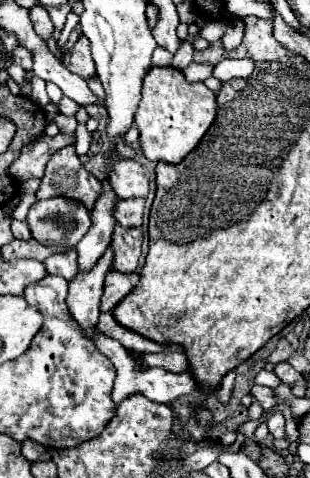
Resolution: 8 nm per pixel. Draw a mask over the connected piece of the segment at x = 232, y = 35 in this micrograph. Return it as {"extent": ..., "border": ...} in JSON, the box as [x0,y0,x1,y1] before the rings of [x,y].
{"extent":[222,21,244,51],"border":[[[241,21],[235,22],[232,25],[222,37],[226,51],[235,49],[242,42],[244,36],[244,25]]]}

